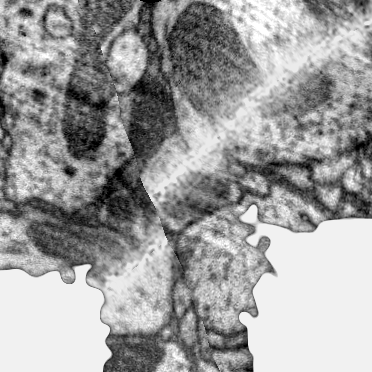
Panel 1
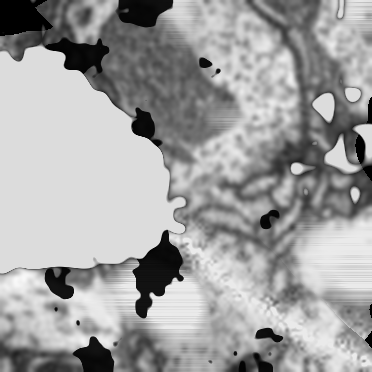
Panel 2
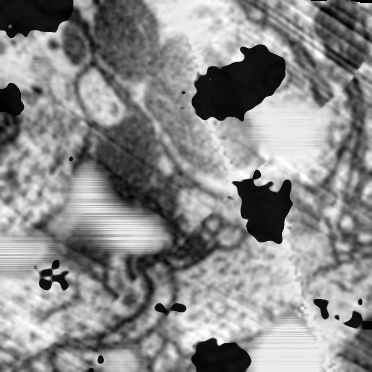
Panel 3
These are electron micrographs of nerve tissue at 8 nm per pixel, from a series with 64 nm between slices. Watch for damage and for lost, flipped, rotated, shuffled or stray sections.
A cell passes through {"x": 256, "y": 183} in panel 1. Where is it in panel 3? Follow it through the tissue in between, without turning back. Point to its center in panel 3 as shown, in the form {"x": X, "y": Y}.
{"x": 228, "y": 237}

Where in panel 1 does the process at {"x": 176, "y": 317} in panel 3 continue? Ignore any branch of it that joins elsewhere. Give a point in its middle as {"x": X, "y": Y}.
{"x": 241, "y": 262}

